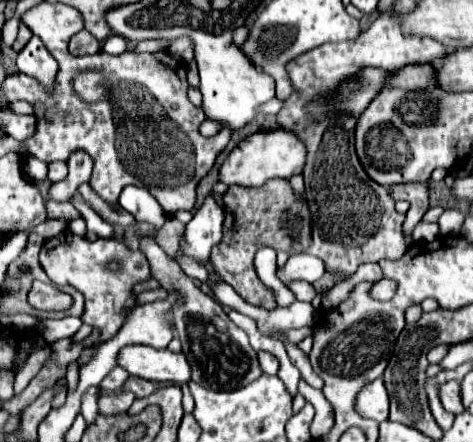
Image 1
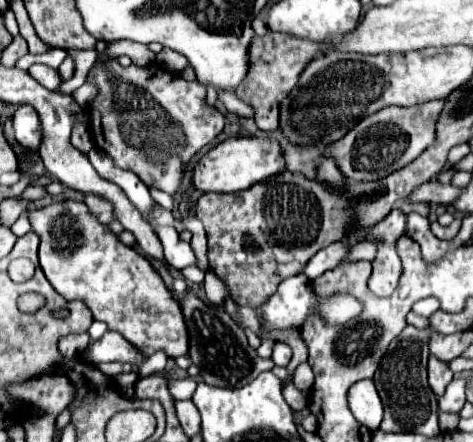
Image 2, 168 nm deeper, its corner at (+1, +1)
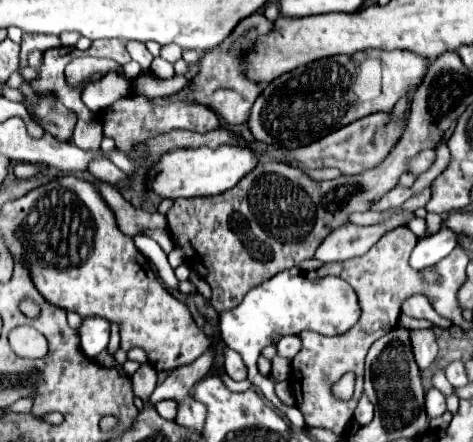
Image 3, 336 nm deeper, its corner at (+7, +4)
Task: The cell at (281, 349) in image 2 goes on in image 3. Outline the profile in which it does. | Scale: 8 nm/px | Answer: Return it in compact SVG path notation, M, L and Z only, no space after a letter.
M292 334L292 336L284 336L276 346L278 346L278 356L284 356L284 358L292 360L300 352L302 340L300 340L300 336Z

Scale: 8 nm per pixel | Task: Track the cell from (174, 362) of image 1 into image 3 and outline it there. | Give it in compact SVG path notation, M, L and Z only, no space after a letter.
M100 316L82 318L82 326L76 330L76 334L80 338L82 350L88 354L88 358L94 358L108 346L110 322Z

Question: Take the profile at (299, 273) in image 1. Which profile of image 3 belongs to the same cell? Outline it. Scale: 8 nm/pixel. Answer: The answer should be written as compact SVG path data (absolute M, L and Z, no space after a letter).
M396 212L390 218L372 224L372 226L354 226L344 224L336 228L316 250L316 256L320 262L342 262L356 256L362 256L370 250L372 244L380 240L386 232L404 226L412 218L412 212Z

